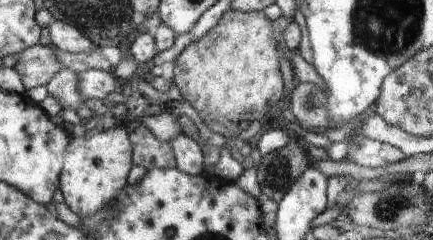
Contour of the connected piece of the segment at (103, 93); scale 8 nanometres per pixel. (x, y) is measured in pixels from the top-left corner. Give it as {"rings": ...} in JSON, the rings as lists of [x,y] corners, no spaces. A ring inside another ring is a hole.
{"rings":[[[91,69],[81,73],[82,93],[88,98],[105,100],[115,92],[125,91],[116,70]]]}

